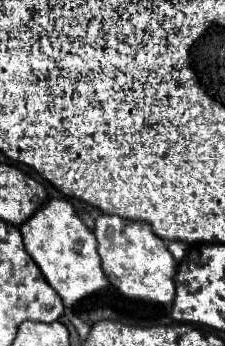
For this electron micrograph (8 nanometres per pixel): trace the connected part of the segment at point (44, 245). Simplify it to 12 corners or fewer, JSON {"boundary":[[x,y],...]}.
{"boundary":[[67,200],[19,226],[27,254],[73,306],[109,286],[95,234]]}

